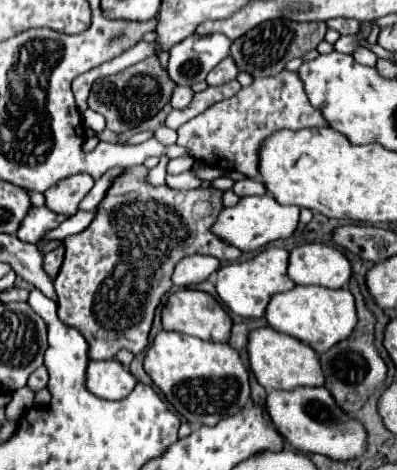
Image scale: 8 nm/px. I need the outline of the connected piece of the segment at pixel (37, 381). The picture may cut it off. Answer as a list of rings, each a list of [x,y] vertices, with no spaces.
[[[40,366],[38,370],[34,370],[34,374],[30,374],[26,386],[30,386],[30,390],[38,392],[38,390],[46,388],[46,384],[48,384],[48,372],[46,372],[44,366]]]

